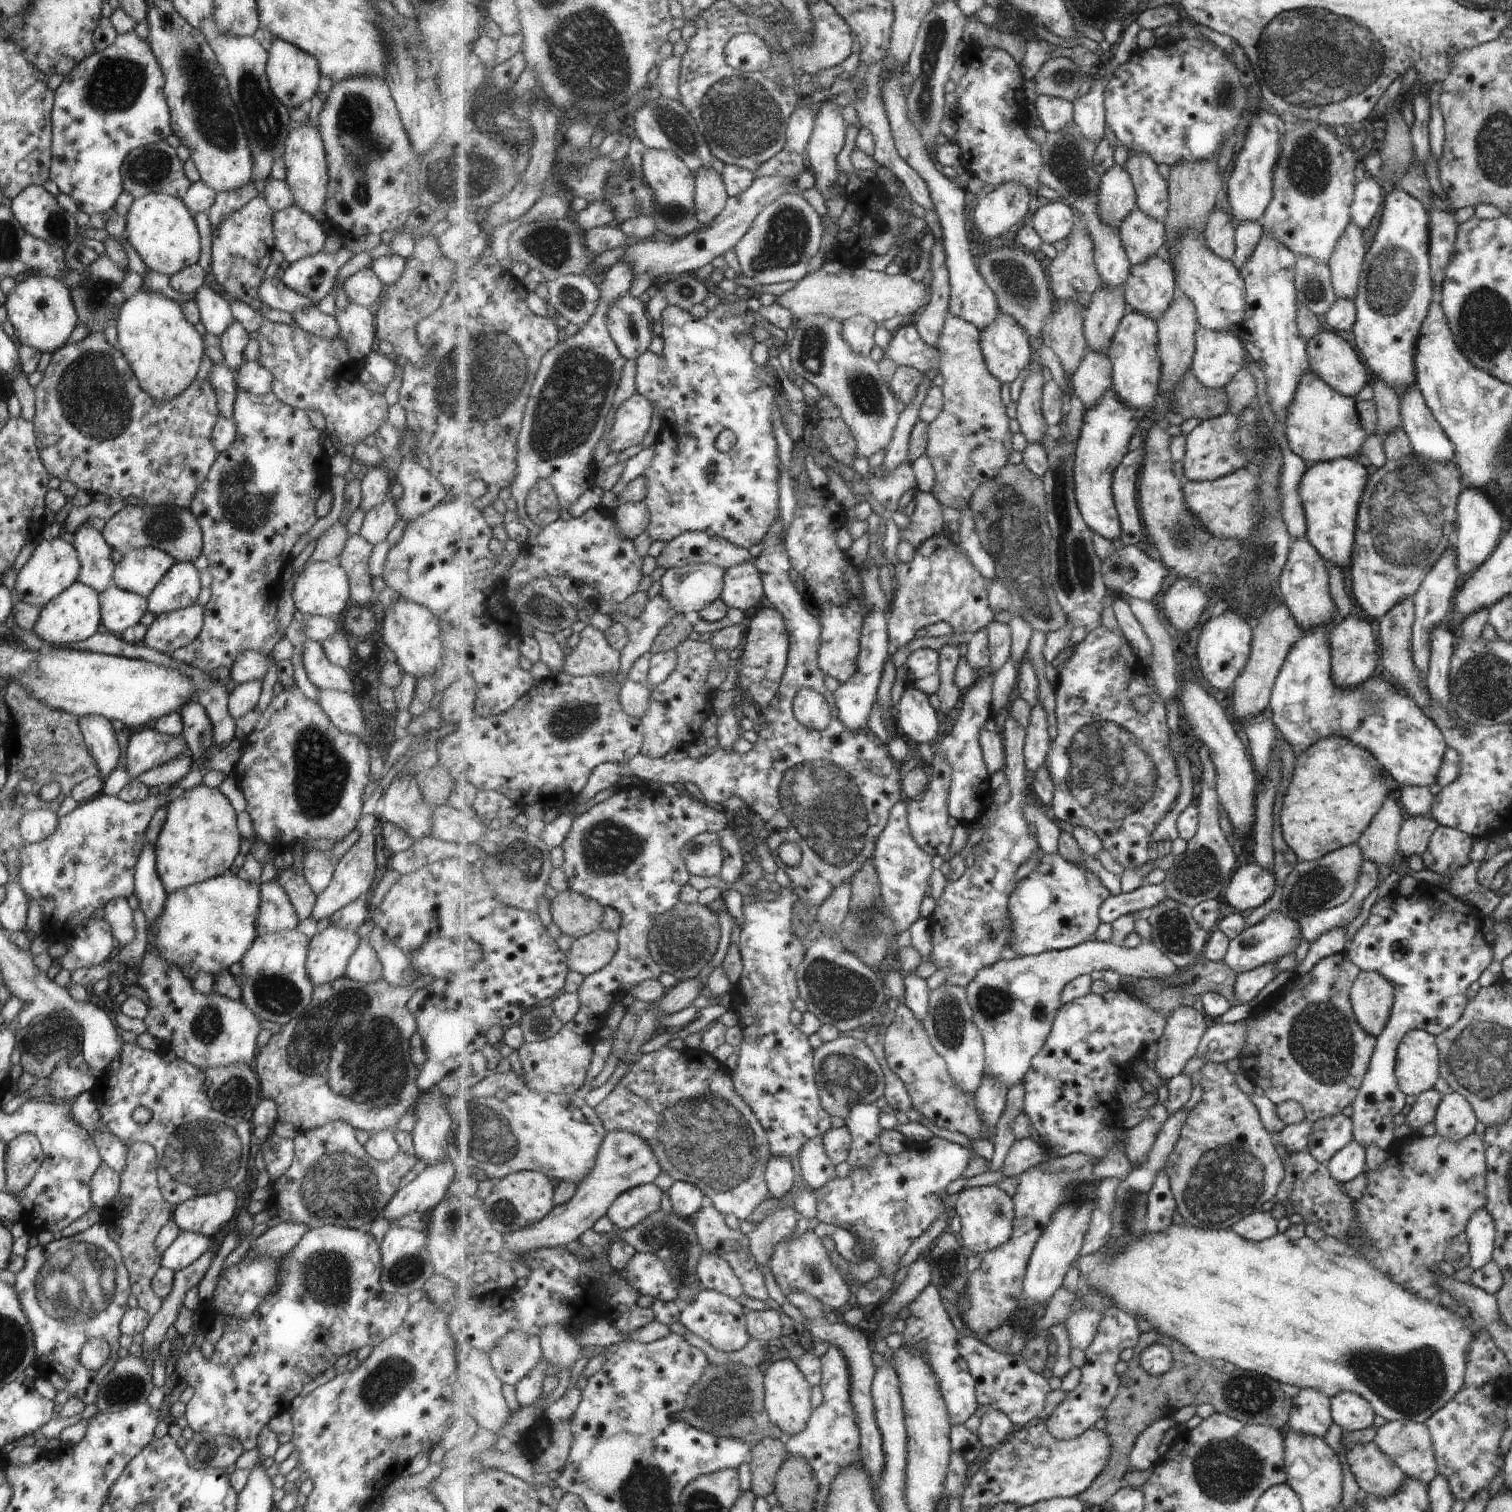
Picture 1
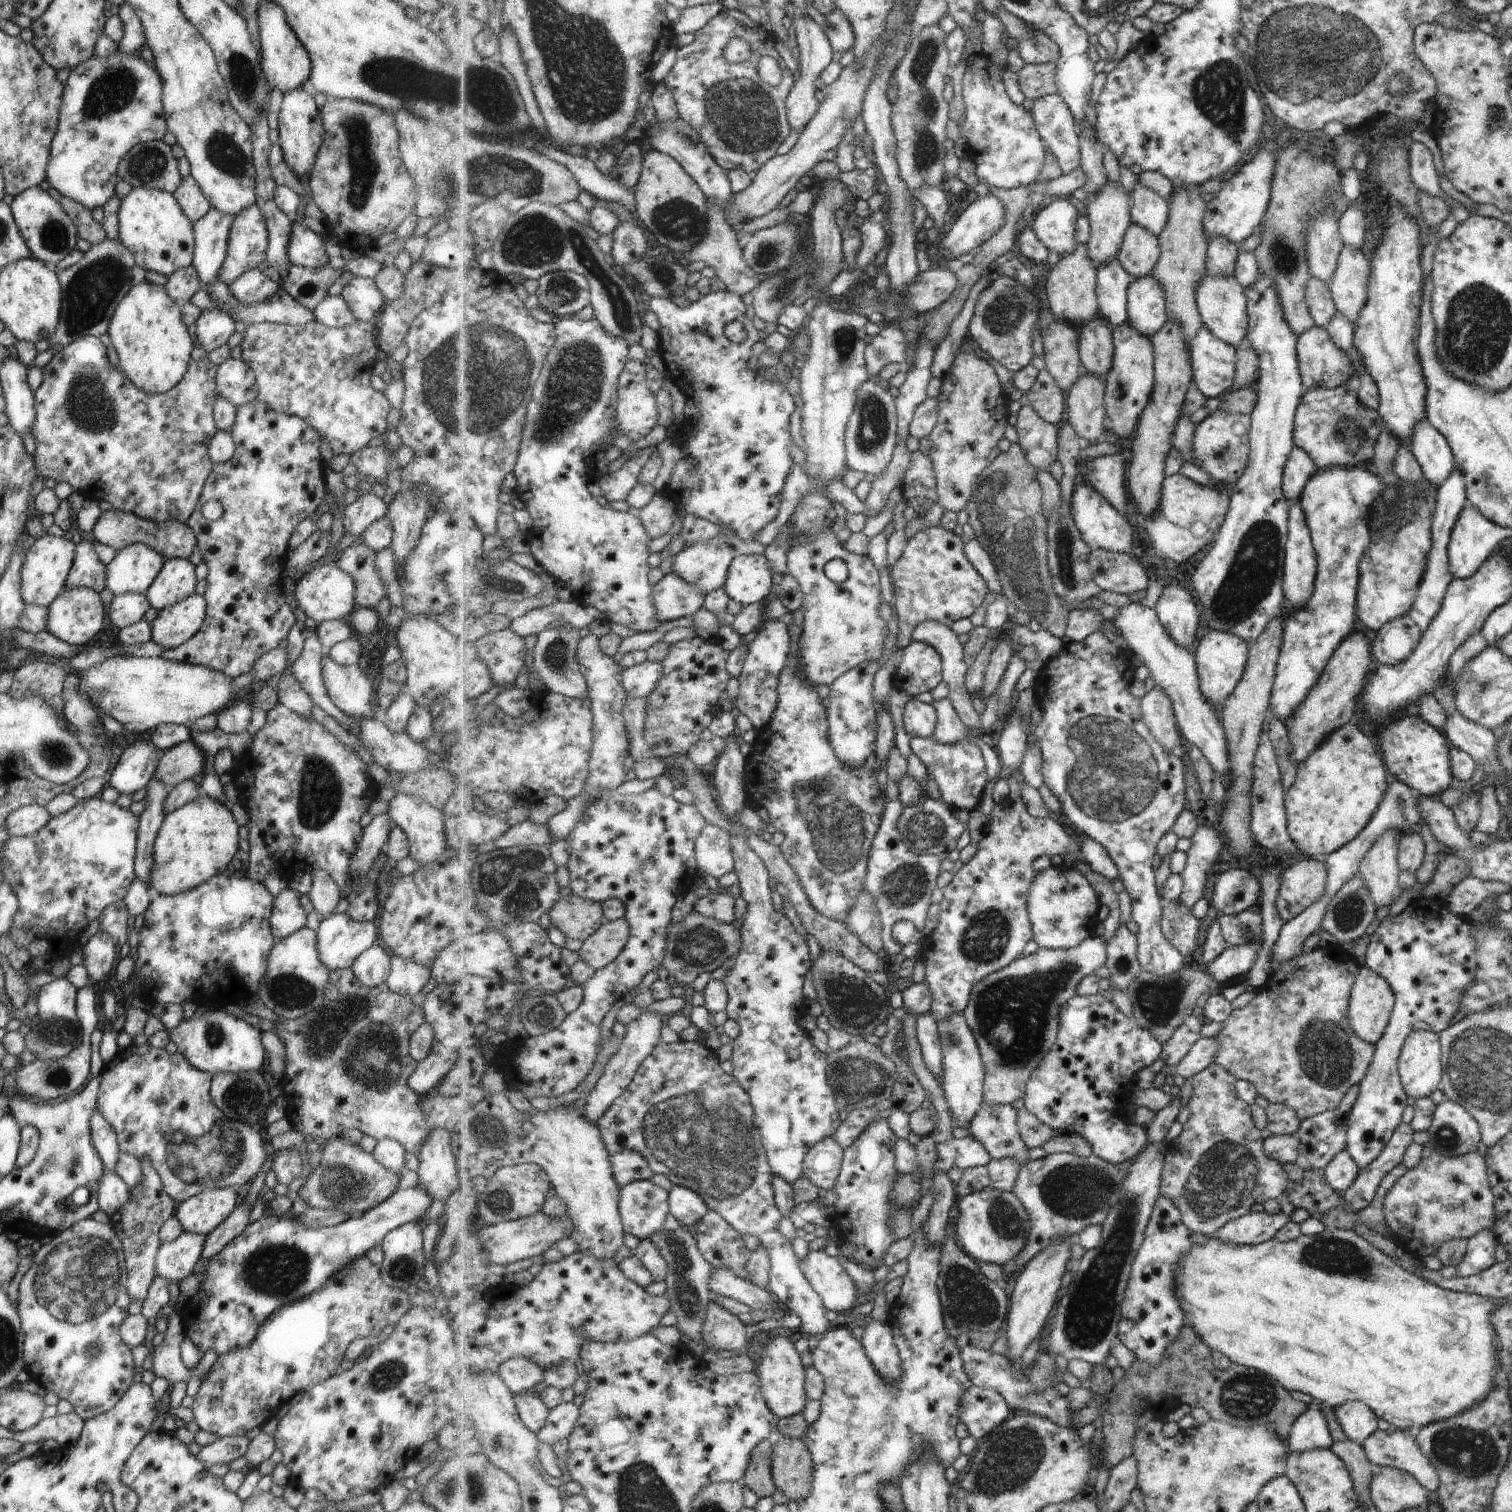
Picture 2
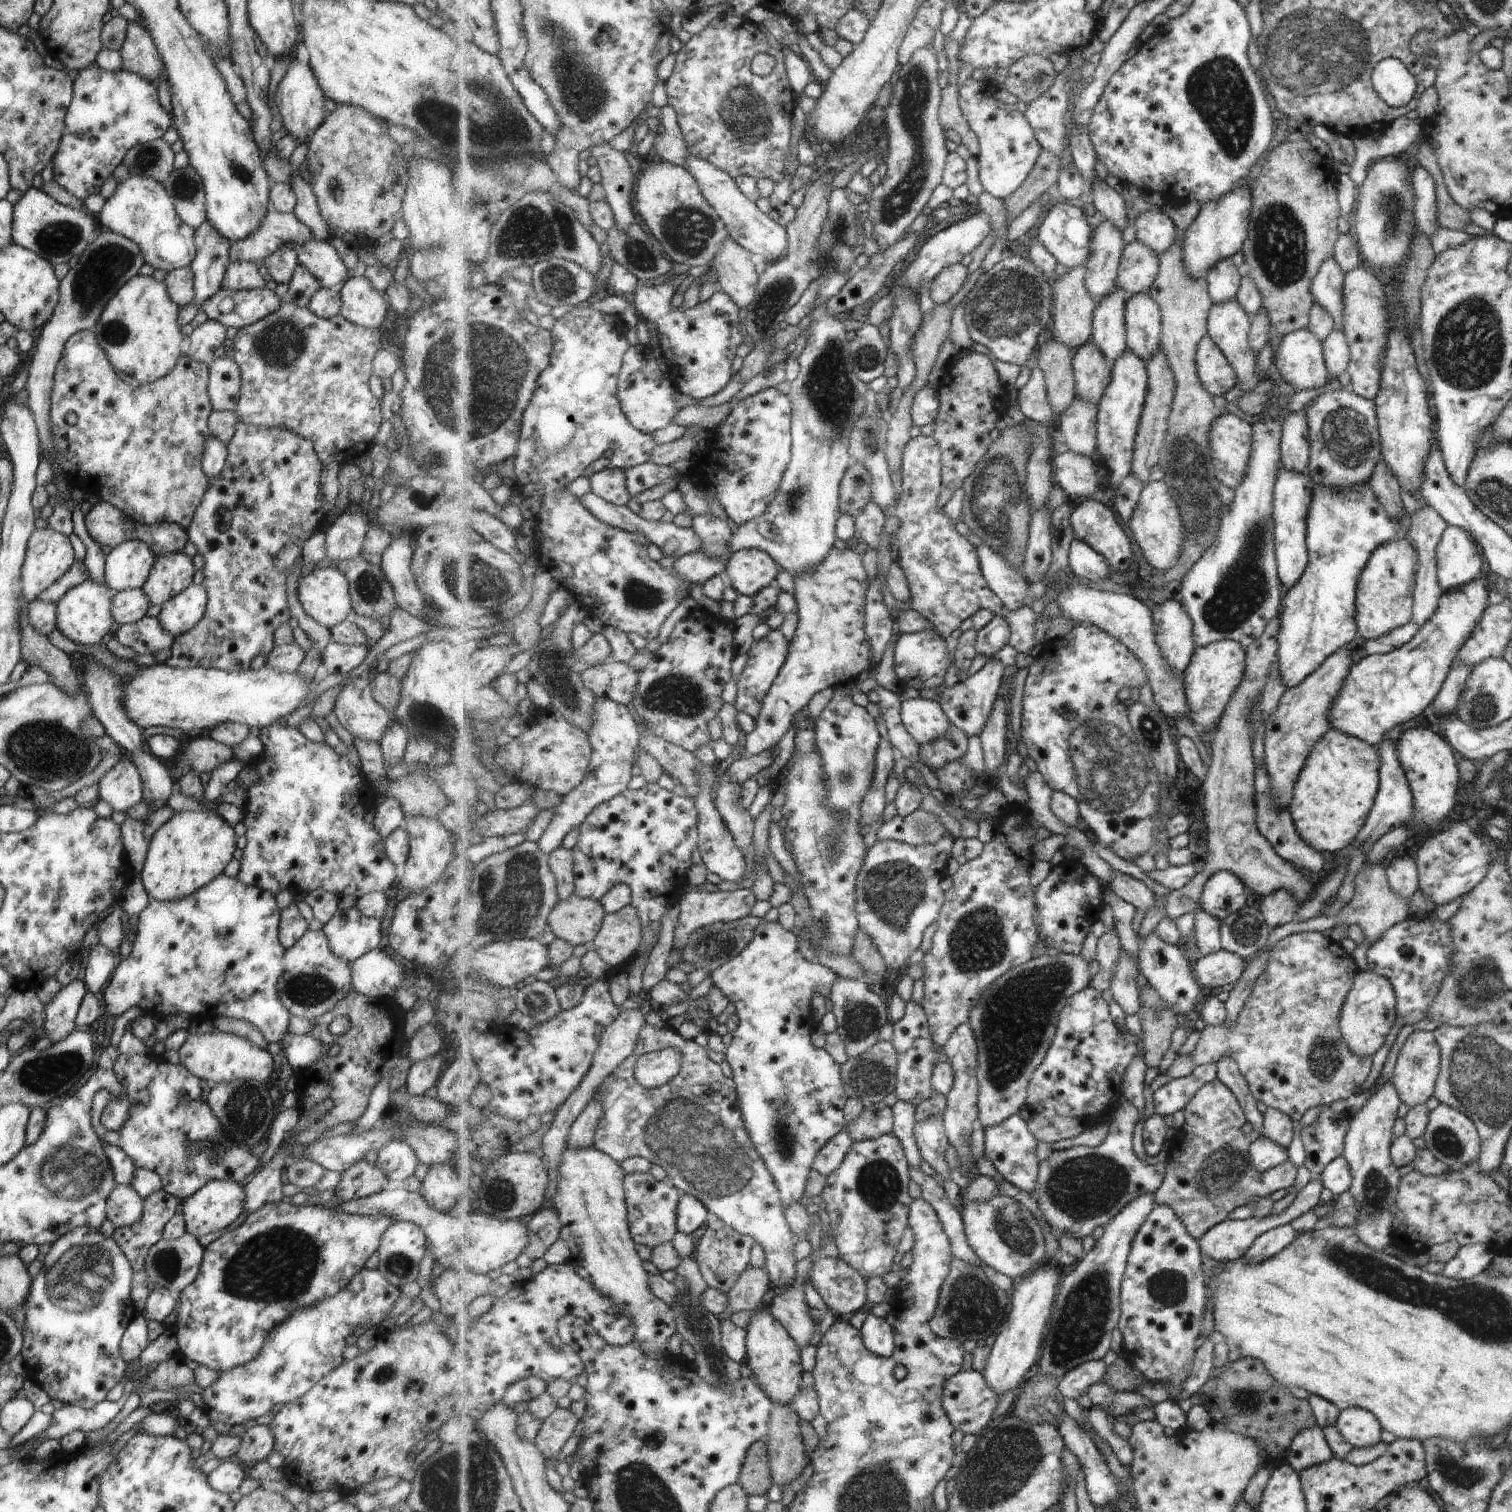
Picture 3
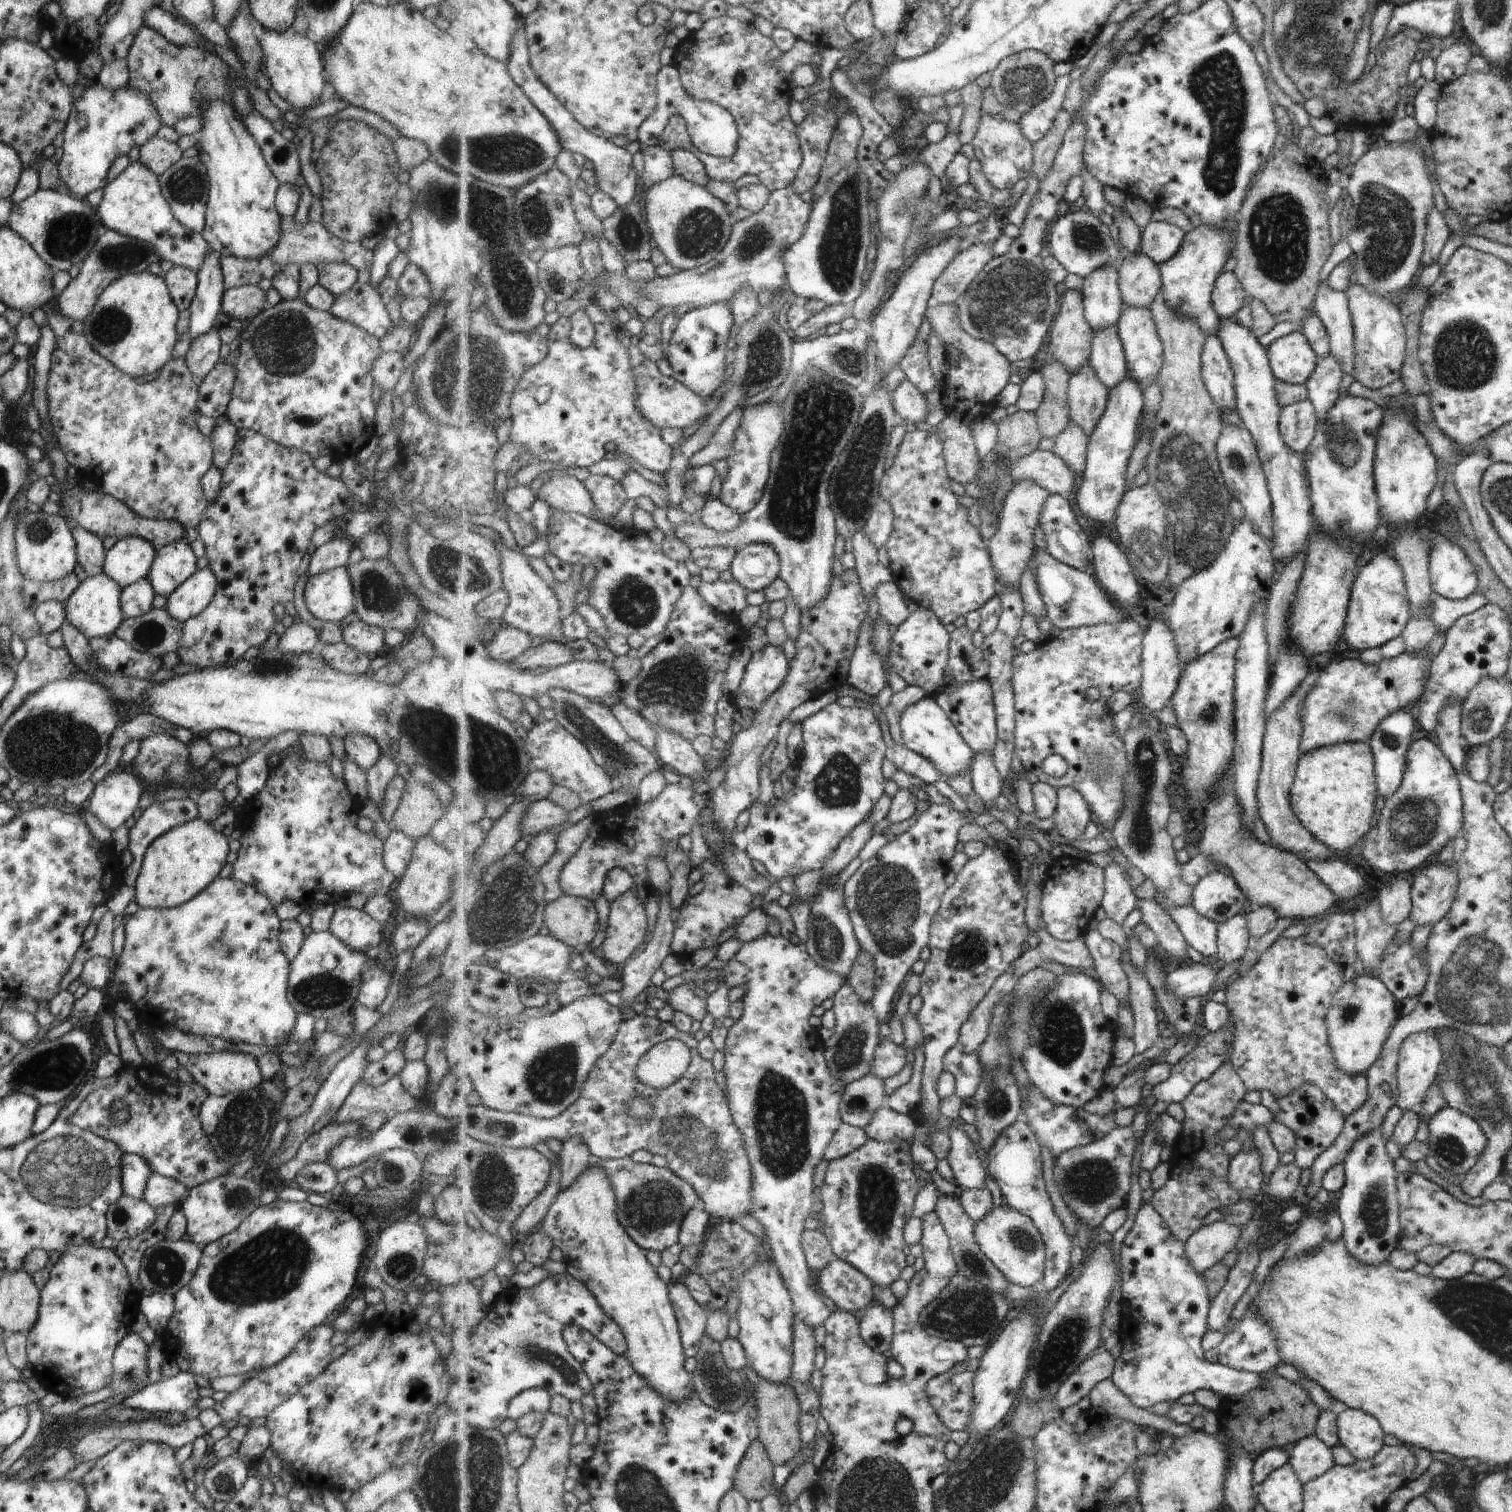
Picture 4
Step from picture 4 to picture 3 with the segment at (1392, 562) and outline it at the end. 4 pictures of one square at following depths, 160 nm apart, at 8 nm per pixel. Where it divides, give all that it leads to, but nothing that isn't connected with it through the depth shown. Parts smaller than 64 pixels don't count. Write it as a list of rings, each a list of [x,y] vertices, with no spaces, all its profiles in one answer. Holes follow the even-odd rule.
[[[1405,536],[1378,544],[1371,551],[1358,576],[1354,594],[1356,631],[1363,640],[1384,635],[1412,618],[1412,592],[1417,567],[1415,549]]]

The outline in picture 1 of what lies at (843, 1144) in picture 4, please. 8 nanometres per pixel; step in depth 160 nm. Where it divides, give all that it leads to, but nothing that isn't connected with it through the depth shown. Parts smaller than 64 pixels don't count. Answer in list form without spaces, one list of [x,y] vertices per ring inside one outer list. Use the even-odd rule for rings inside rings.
[[[822,1137],[808,1140],[801,1147],[798,1158],[801,1176],[803,1176],[805,1182],[815,1191],[824,1187],[837,1176],[835,1174],[836,1165],[832,1163],[831,1158],[825,1152]]]

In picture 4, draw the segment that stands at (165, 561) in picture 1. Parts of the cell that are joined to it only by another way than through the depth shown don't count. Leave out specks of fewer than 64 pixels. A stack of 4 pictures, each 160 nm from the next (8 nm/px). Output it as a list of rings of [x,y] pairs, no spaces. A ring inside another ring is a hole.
[[[133,535],[117,539],[104,554],[101,572],[126,587],[146,576],[155,551],[148,540]]]

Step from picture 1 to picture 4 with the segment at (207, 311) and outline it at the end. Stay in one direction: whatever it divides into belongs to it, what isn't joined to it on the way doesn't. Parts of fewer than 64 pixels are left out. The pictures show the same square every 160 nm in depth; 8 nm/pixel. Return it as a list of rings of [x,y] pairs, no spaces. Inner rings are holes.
[[[211,328],[190,340],[183,360],[194,378],[202,380],[219,360],[218,352],[221,343],[217,331],[218,329]]]

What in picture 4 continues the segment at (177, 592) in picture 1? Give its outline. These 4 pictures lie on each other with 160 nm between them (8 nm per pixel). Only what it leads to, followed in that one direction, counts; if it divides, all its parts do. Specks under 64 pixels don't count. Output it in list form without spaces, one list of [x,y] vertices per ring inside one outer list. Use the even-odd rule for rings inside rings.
[[[181,538],[154,552],[145,578],[153,587],[154,594],[167,596],[198,569],[195,562],[197,559],[189,544]]]

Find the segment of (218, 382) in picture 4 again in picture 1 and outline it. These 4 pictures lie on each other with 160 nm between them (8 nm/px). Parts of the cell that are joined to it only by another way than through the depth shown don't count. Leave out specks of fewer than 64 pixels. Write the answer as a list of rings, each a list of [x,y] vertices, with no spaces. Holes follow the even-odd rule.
[[[243,361],[243,364],[232,371],[234,384],[255,396],[271,392],[272,374],[257,361]]]

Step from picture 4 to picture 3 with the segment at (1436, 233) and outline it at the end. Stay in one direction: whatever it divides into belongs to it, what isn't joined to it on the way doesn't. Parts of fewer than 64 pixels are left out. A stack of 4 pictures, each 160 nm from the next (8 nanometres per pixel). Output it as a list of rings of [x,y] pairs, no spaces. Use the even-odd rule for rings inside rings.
[[[1415,166],[1410,176],[1412,184],[1412,205],[1419,230],[1430,240],[1430,236],[1439,228],[1434,221],[1436,196],[1431,175],[1421,166]]]

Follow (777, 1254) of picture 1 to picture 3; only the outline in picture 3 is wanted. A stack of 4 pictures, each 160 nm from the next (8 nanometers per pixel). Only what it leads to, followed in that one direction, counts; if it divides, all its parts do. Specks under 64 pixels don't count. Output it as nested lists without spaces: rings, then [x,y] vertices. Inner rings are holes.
[[[824,1256],[815,1261],[810,1274],[812,1286],[838,1317],[847,1318],[869,1305],[866,1278],[840,1257]]]

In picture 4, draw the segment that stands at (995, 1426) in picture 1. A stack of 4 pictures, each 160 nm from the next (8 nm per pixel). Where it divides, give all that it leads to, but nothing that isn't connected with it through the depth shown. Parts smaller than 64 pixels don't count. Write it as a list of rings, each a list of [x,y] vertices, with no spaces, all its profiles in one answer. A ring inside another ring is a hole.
[[[947,1371],[932,1378],[927,1393],[933,1408],[951,1430],[966,1430],[972,1422],[976,1373]]]

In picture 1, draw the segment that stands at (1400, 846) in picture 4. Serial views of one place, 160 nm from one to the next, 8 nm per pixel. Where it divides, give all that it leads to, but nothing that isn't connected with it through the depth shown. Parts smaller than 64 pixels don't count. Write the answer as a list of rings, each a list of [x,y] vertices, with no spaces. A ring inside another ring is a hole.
[[[1328,626],[1317,627],[1305,631],[1302,637],[1292,644],[1291,651],[1280,668],[1279,674],[1272,686],[1272,696],[1269,699],[1271,722],[1278,730],[1291,750],[1300,755],[1307,747],[1325,737],[1343,737],[1351,744],[1357,745],[1379,763],[1382,770],[1398,782],[1400,787],[1428,787],[1435,783],[1437,769],[1446,749],[1444,738],[1433,721],[1403,691],[1396,690],[1384,677],[1384,673],[1369,677],[1356,687],[1340,689],[1334,685],[1330,675],[1330,648],[1326,632]]]

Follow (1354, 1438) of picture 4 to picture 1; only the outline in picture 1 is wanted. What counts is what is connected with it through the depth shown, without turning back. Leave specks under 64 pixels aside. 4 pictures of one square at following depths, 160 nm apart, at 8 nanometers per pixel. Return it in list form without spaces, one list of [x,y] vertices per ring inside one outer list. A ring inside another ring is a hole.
[[[1340,1392],[1329,1399],[1329,1404],[1331,1420],[1341,1431],[1360,1431],[1373,1425],[1373,1409],[1354,1392]]]

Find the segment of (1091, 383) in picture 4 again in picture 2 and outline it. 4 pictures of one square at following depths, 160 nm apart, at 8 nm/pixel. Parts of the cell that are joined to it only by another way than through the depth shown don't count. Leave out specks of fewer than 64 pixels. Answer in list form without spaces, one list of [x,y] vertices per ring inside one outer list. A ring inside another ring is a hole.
[[[1097,314],[1089,324],[1080,331],[1080,357],[1084,371],[1105,378],[1114,365],[1115,345],[1113,328],[1110,322]]]

